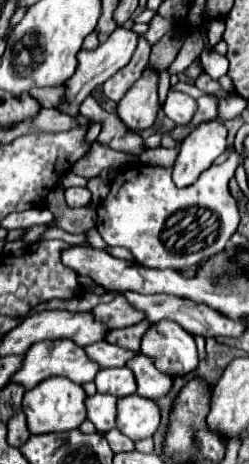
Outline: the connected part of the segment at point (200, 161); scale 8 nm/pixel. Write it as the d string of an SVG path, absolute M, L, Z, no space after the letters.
M220 121L200 123L182 143L174 163L172 179L178 187L186 187L206 171L212 161L226 151L226 127Z

